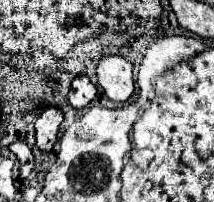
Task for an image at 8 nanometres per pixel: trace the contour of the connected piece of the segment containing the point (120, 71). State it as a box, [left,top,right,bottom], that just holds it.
[96,56,134,104]

